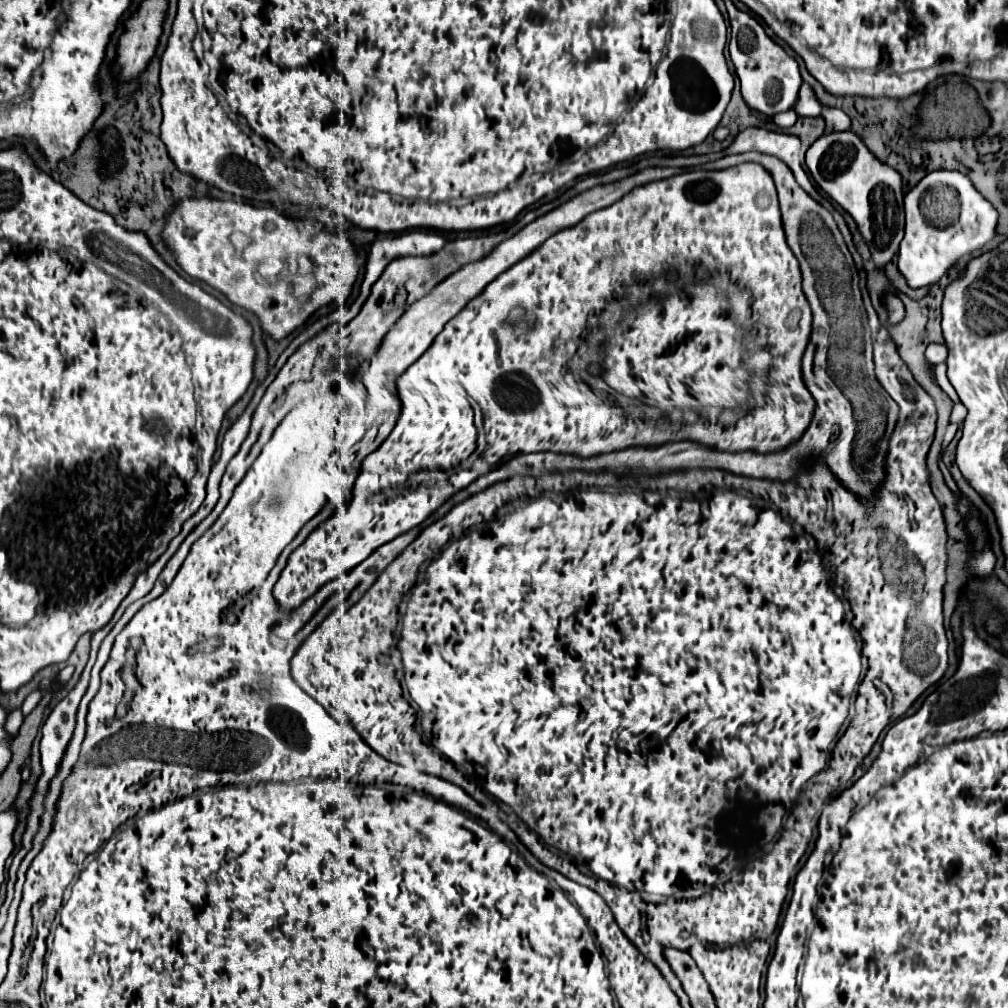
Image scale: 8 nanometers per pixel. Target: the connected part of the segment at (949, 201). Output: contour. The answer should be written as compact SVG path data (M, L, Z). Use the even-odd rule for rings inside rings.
M938 168L924 176L905 194L904 212L904 238L898 250L898 270L910 288L936 284L952 266L956 266L962 256L984 248L996 236L998 210L972 186L972 180L960 170Z

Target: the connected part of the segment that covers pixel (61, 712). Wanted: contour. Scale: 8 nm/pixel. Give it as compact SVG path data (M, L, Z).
M84 668L78 684L68 692L66 698L62 698L50 716L46 718L42 726L42 740L40 740L40 754L42 754L42 776L38 778L38 784L44 784L44 792L48 788L48 780L56 774L56 768L60 764L60 756L64 754L64 748L68 740L72 738L74 726L76 726L76 708L80 704L82 694L88 688L90 682L90 670Z

